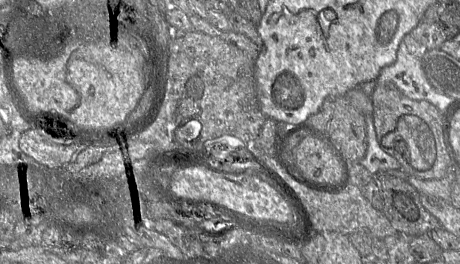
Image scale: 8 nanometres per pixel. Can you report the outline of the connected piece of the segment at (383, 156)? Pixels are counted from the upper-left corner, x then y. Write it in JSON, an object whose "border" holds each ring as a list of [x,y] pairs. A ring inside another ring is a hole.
{"border":[[[365,116],[366,118],[366,135],[367,150],[362,159],[359,160],[372,175],[386,170],[400,169],[398,161],[386,153],[378,143],[376,131],[374,127],[373,116]]]}

